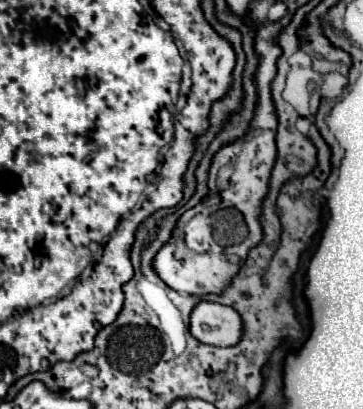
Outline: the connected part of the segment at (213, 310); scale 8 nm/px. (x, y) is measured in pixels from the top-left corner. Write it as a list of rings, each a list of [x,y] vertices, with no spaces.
[[[203,300],[191,312],[191,334],[209,346],[235,346],[243,338],[243,318],[231,306]]]

